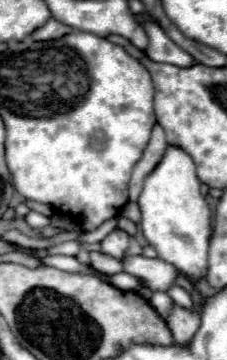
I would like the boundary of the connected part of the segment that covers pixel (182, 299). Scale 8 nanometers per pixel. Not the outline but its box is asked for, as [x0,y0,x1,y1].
[167,286,193,308]

